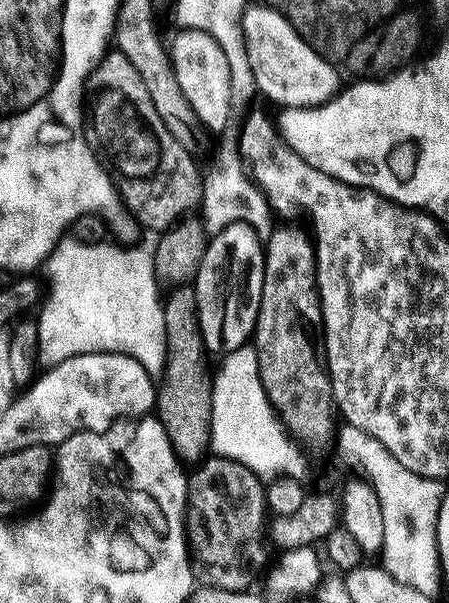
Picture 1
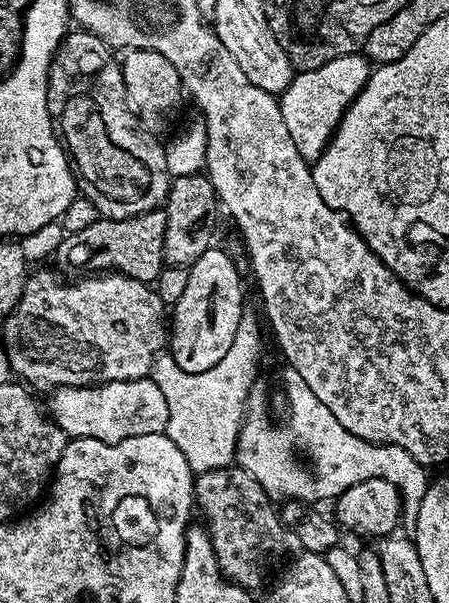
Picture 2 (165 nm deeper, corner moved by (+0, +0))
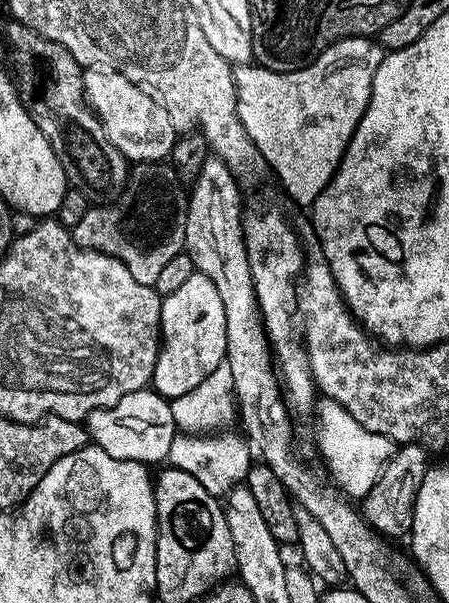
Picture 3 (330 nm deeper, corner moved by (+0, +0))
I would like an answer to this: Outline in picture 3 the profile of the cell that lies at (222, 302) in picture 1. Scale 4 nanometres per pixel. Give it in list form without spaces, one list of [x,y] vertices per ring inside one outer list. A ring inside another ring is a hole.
[[[205,272],[190,274],[190,278],[174,294],[163,297],[160,302],[160,353],[154,366],[151,387],[169,401],[178,399],[182,394],[189,394],[220,364],[226,360],[226,306],[218,294],[218,286]]]

